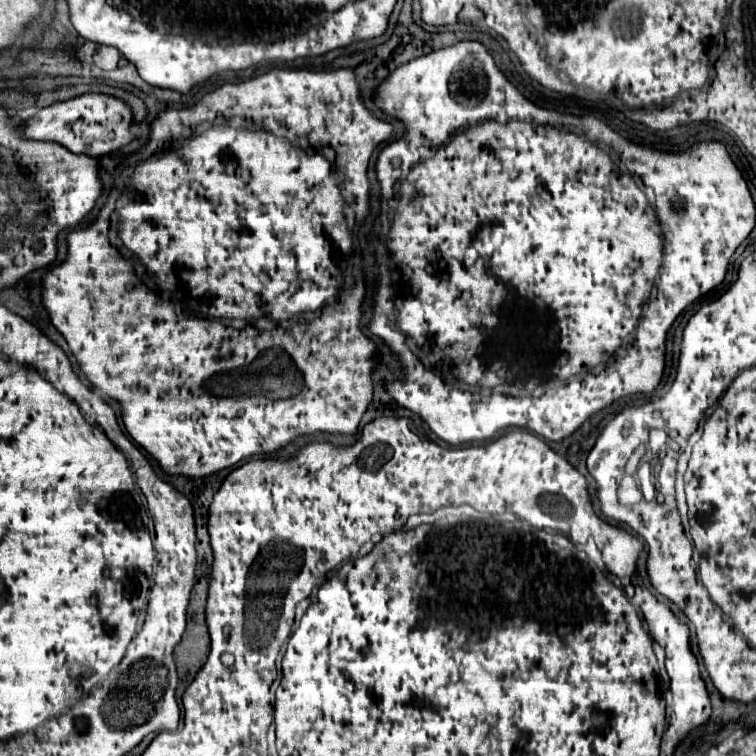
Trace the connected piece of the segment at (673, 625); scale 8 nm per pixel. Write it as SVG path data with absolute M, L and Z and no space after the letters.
M650 601L648 605L644 605L646 609L658 609L654 611L654 619L648 619L646 617L646 623L648 623L648 631L652 635L652 639L656 639L664 651L666 651L666 671L668 671L668 677L670 677L670 691L672 691L672 709L670 709L670 721L672 725L668 725L668 729L664 731L664 743L666 743L666 749L668 753L672 753L672 749L684 739L684 735L706 723L708 717L710 717L710 699L708 699L708 691L706 691L706 685L700 677L700 671L698 671L698 663L696 663L696 657L692 655L690 651L690 631L684 623L680 623L674 613L670 611L670 607L666 607L664 603L660 601Z

